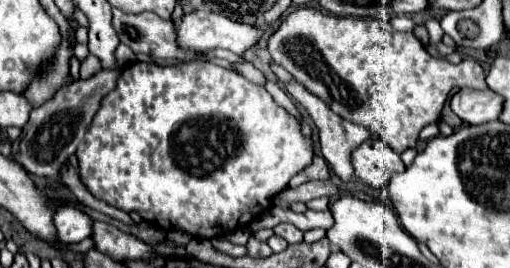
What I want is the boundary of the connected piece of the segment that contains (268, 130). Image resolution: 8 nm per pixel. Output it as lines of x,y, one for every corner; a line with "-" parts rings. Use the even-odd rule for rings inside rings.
136,61
122,69
122,73
116,81
116,87
102,99
98,113
94,115
92,123
86,129
84,141
76,149
76,157
78,157
80,179
96,199
102,199
104,203
108,203
116,209
122,209
126,213
136,211
144,221
158,223
166,231
178,229
178,231
186,231
192,237
214,239
214,237
222,237
222,235
234,231
236,227
244,227
250,221
254,221
256,217
260,217
272,205
270,203
272,197
276,193
280,193
284,187
288,187
288,181
298,171
302,171
306,165
310,165
310,161
314,159
314,143
312,143
312,139
306,139
302,135
300,123
292,115
288,115
270,97
270,93
264,87
250,83
248,79
244,79
242,75
238,75
234,71
228,71
216,63
204,63
204,61
166,65
166,67
156,65
156,63

